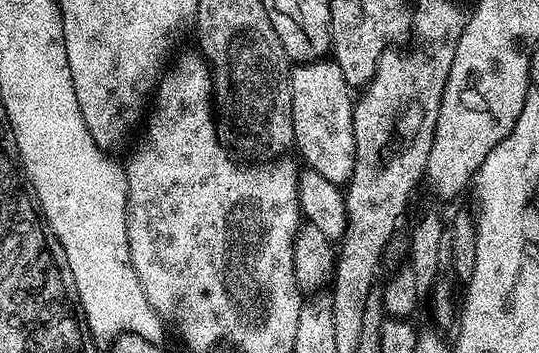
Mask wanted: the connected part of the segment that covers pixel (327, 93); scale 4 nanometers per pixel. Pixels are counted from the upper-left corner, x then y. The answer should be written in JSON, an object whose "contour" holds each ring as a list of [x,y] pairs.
{"contour":[[[305,60],[289,74],[289,86],[299,93],[293,98],[291,121],[293,124],[293,146],[301,153],[300,161],[319,176],[338,184],[348,183],[355,169],[355,123],[353,121],[354,99],[350,94],[350,86],[345,82],[339,64],[332,60]]]}

